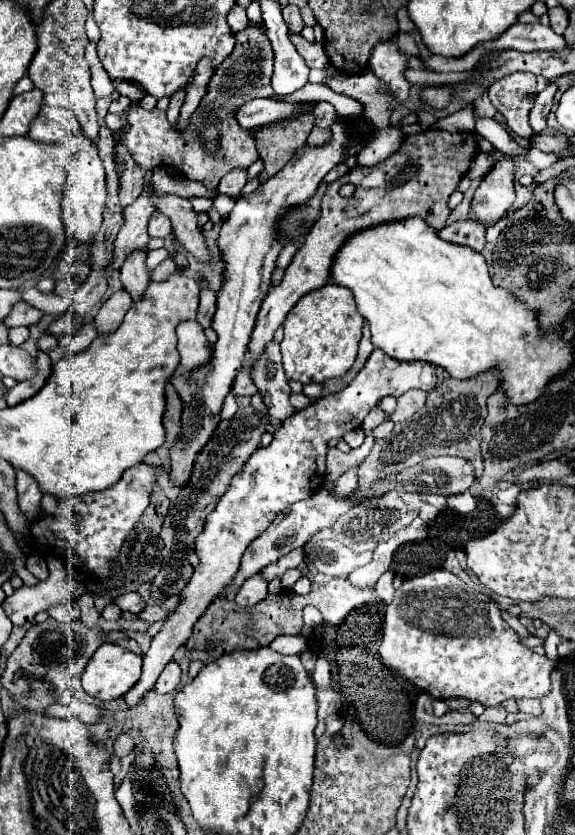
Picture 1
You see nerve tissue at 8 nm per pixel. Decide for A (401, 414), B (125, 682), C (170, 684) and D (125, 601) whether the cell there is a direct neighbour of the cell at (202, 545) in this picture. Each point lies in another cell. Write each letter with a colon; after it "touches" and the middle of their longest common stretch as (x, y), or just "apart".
A: touches (413, 389)
B: touches (137, 681)
C: touches (160, 673)
D: apart

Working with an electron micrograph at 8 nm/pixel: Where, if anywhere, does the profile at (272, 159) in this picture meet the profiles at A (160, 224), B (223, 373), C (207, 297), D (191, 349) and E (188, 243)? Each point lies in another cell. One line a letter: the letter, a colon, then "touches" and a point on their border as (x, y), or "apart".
A: apart
B: touches (285, 165)
C: apart
D: apart
E: apart

